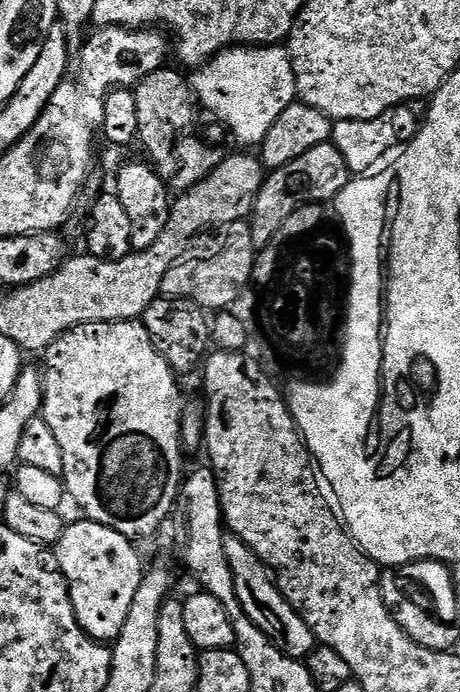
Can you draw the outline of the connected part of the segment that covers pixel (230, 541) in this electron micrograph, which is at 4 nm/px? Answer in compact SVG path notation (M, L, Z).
M225 535L224 545L226 558L230 562L230 574L234 578L234 594L238 594L238 602L246 618L250 618L250 622L254 622L254 626L258 626L262 634L270 637L278 650L282 650L290 658L303 661L318 646L316 635L312 633L310 626L306 626L294 606L290 606L290 602L280 593L279 586L262 558L258 558L258 554L254 554L254 550L250 550L250 546L242 542L242 538Z

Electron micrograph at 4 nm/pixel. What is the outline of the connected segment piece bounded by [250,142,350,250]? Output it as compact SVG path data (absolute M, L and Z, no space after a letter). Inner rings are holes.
M330 142L314 146L314 150L306 150L306 154L294 158L294 162L286 162L286 166L271 169L265 175L262 190L258 190L252 207L250 223L254 246L258 250L269 247L286 218L290 218L290 214L294 214L305 204L323 205L324 200L335 201L336 195L348 184L349 179L346 158L342 158L342 154L338 154L338 150Z

